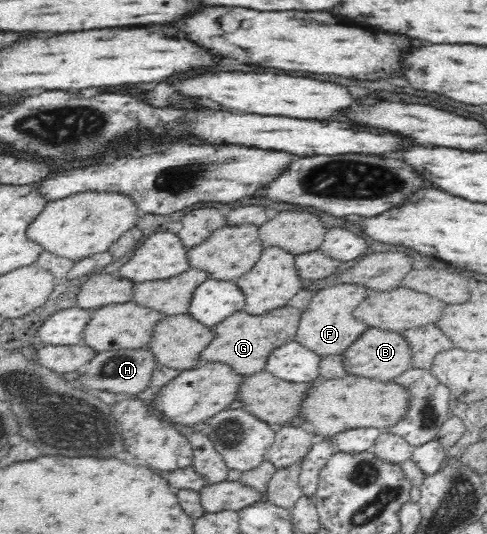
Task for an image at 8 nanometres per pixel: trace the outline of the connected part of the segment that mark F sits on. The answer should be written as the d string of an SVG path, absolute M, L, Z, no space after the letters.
M343 282L333 283L313 293L309 306L301 315L296 341L317 355L342 355L369 328L367 324L357 320L353 313L371 293L371 289L360 283Z

